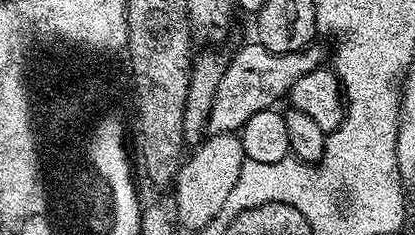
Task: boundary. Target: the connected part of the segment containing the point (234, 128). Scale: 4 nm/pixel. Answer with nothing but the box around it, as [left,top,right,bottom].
[207,40,323,134]

